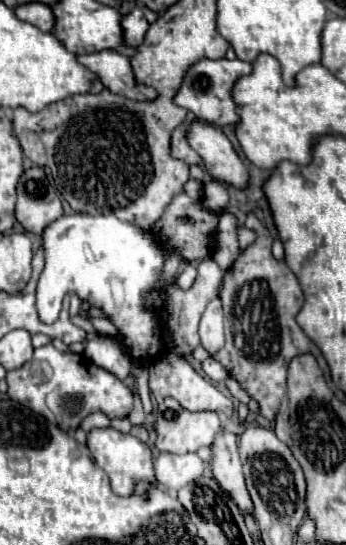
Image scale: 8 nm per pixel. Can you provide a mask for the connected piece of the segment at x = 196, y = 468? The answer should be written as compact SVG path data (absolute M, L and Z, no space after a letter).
M161 453L155 459L155 477L169 491L177 491L179 487L199 479L201 473L203 473L203 461L197 457L197 453L185 453L185 455Z

